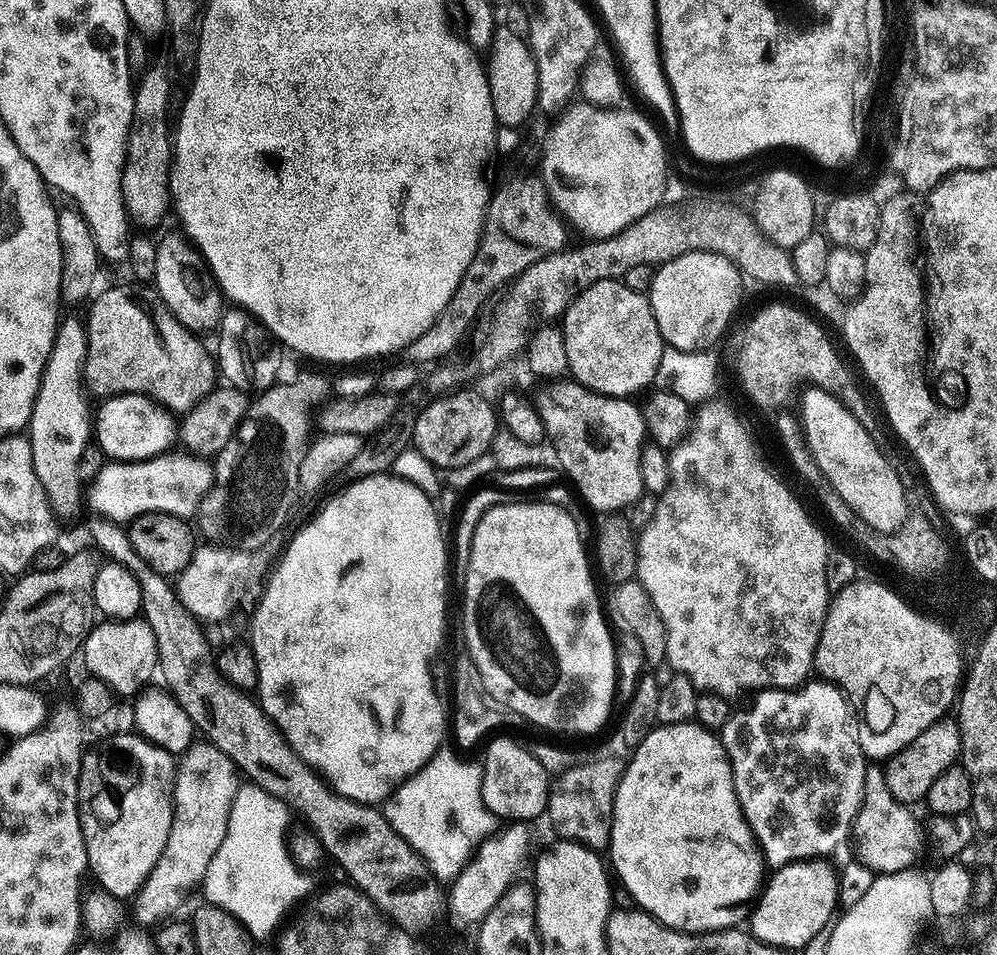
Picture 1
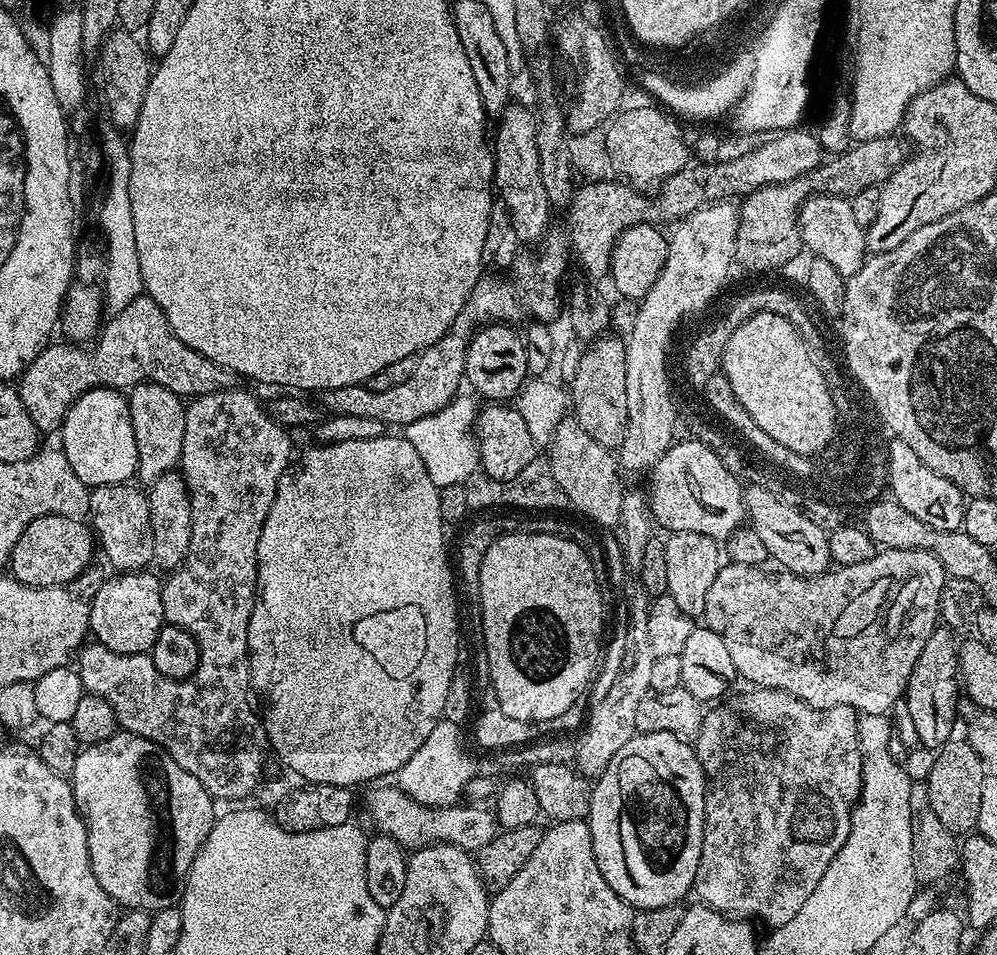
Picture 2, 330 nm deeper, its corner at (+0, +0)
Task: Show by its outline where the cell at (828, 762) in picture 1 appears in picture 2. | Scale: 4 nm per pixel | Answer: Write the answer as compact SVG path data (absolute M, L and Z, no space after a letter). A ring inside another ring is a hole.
M752 686L741 696L733 700L725 699L715 706L709 707L702 718L702 730L698 730L694 741L696 757L704 771L704 837L702 838L702 858L698 862L698 874L694 892L708 907L725 913L733 918L753 918L757 916L769 929L781 928L798 909L814 894L814 886L822 882L822 874L826 874L826 866L834 862L834 854L842 850L842 842L846 842L846 834L850 834L852 825L852 809L860 799L862 784L862 766L864 756L860 753L860 739L856 721L858 713L850 706L830 706L815 708L794 694L786 694L782 690Z

